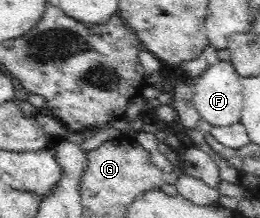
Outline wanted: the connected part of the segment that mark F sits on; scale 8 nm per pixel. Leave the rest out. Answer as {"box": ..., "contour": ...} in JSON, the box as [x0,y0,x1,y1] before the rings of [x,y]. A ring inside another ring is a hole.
{"box":[193,60,243,127],"contour":[[[219,60],[218,63],[207,67],[193,81],[195,93],[193,104],[198,113],[210,125],[224,127],[238,123],[243,109],[243,88],[240,75],[233,66],[233,63]]]}

